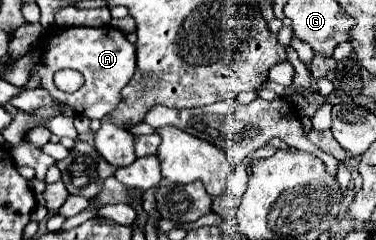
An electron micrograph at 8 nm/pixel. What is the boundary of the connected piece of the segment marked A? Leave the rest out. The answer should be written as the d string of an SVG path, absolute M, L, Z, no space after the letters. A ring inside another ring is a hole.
M68 27L60 33L44 37L44 43L38 47L38 61L30 67L30 73L36 73L40 79L40 87L50 91L56 105L52 107L40 107L34 111L28 111L32 121L28 121L28 131L38 127L40 123L46 123L50 117L62 115L62 105L70 107L76 115L84 115L88 119L102 119L110 111L116 109L120 103L120 91L122 87L132 79L136 69L136 49L134 45L124 37L122 31L114 27ZM58 69L78 69L84 75L84 85L76 93L62 93L56 89L52 77Z

